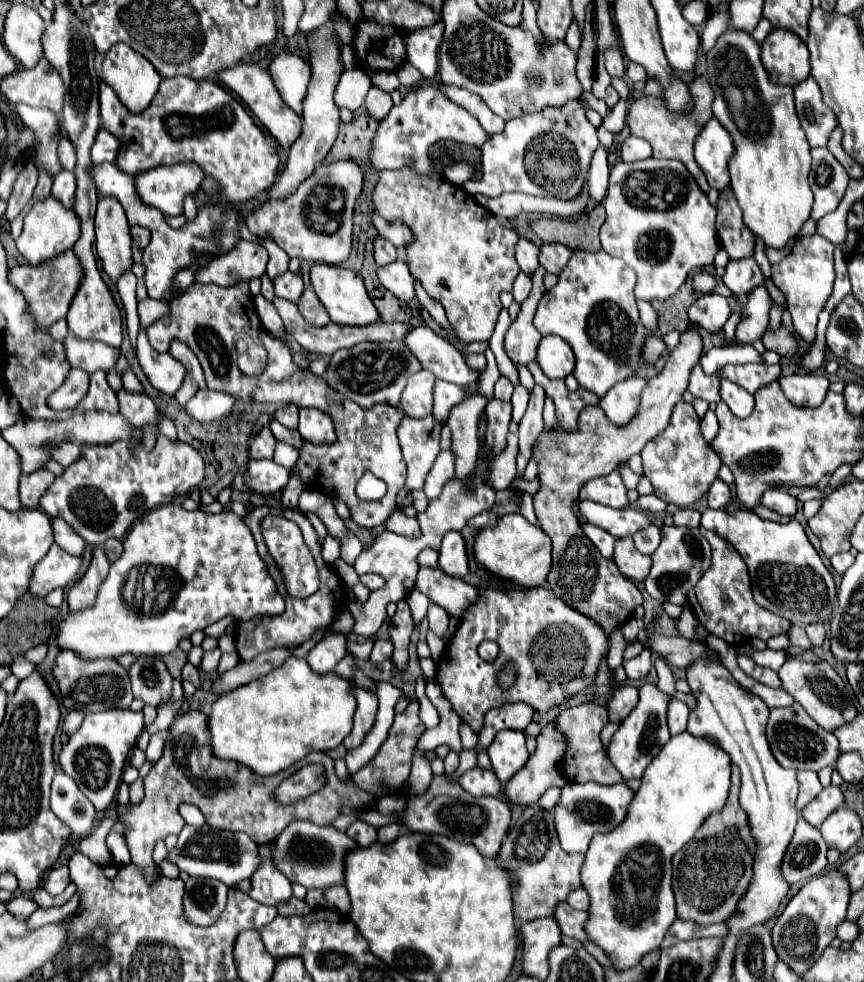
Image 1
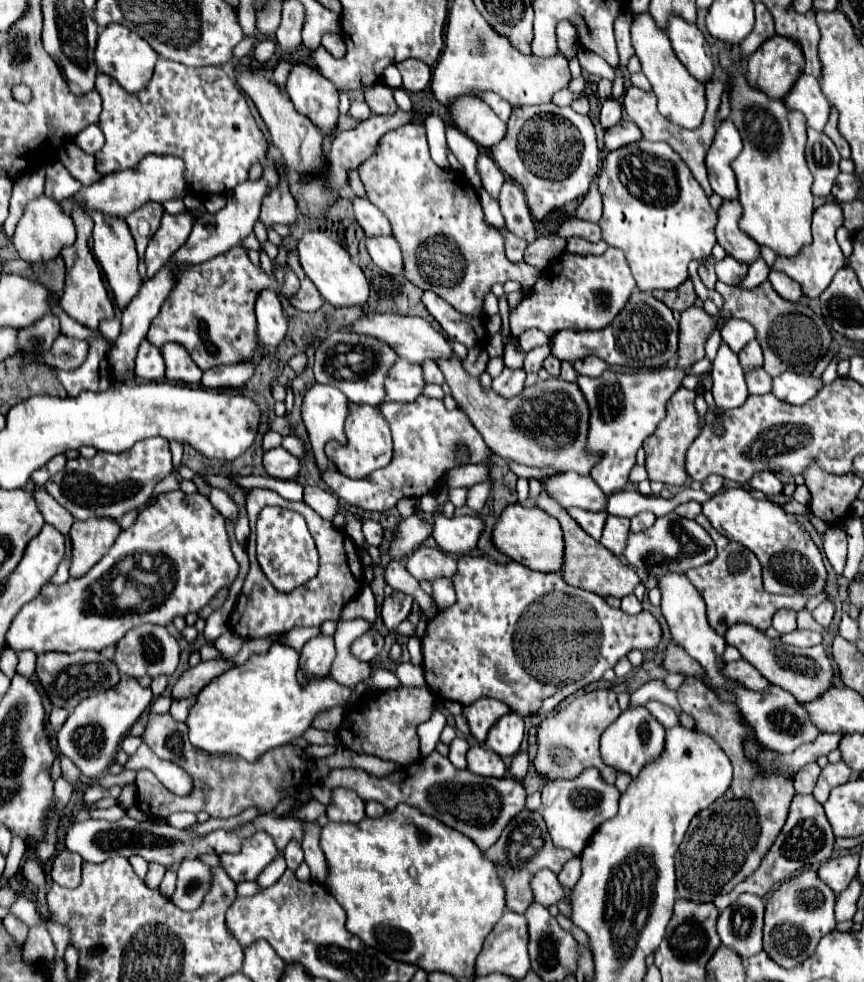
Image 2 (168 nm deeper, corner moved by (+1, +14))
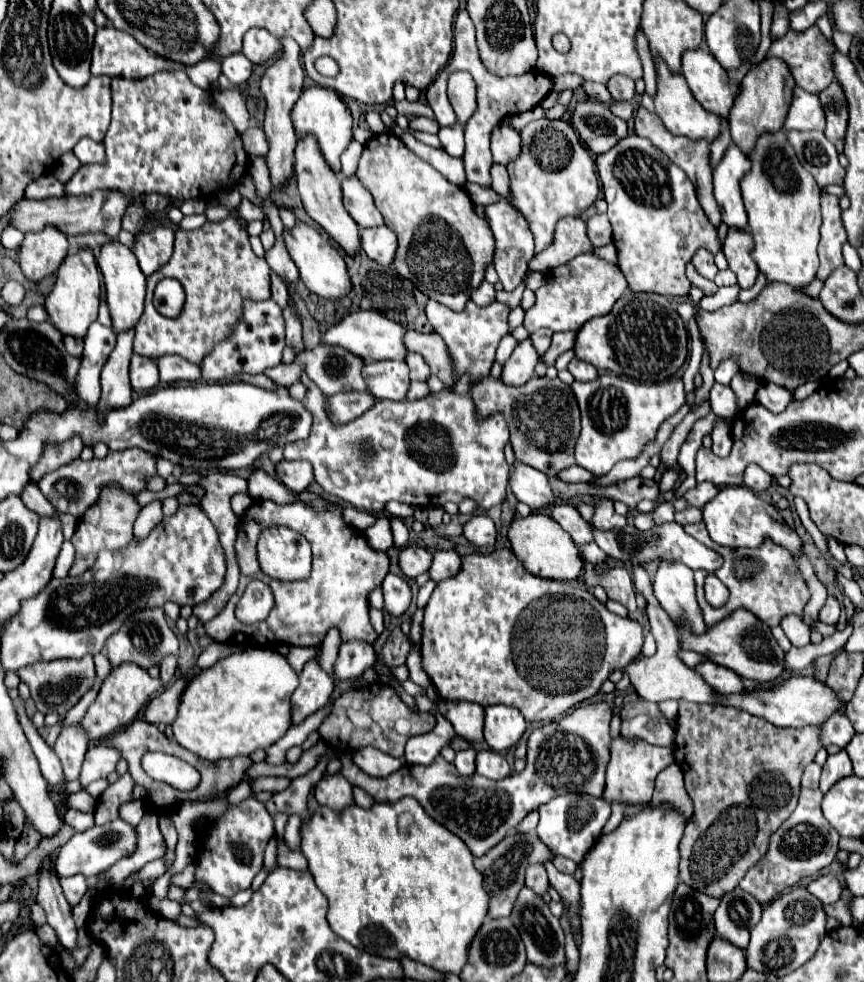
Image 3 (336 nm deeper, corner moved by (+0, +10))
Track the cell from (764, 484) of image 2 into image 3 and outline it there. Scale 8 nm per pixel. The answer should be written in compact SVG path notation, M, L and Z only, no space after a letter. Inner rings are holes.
M749 464L747 466L745 482L743 482L747 488L751 488L755 492L763 492L763 490L767 490L771 486L771 482L773 482L773 476L763 472L757 464Z

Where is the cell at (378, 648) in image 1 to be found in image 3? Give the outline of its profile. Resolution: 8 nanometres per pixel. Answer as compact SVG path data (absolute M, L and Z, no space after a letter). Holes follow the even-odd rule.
M343 642L335 662L335 676L341 680L357 678L369 670L377 660L373 644L369 642Z

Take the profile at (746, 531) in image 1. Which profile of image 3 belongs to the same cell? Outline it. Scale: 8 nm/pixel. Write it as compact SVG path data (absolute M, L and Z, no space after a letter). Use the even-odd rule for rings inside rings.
M723 486L719 488L719 494L703 506L703 522L709 530L709 536L713 542L729 548L759 548L767 538L773 540L777 546L791 552L791 556L799 556L803 550L803 542L799 534L785 524L785 520L779 516L779 510L761 500L753 490L745 486Z

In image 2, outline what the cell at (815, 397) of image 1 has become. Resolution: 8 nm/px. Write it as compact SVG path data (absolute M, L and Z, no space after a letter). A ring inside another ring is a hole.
M780 374L772 378L772 394L788 404L804 404L810 398L814 398L814 394L818 394L820 388L822 380L814 378L812 374Z

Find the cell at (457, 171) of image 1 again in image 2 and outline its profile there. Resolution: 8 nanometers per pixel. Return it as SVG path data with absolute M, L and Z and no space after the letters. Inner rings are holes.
M446 126L446 142L448 142L448 148L452 150L452 154L462 164L464 174L470 180L470 184L480 188L480 178L478 178L478 172L476 172L476 166L474 166L474 162L478 158L478 146L476 146L476 142L472 138L468 138L456 126Z

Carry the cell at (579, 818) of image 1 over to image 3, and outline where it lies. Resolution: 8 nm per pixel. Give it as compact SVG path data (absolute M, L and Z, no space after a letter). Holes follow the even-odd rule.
M563 794L539 806L539 816L541 820L537 834L549 846L549 850L553 850L553 854L581 862L589 848L599 840L601 830L611 816L611 806L609 802L603 802L603 798L595 798L591 794Z

